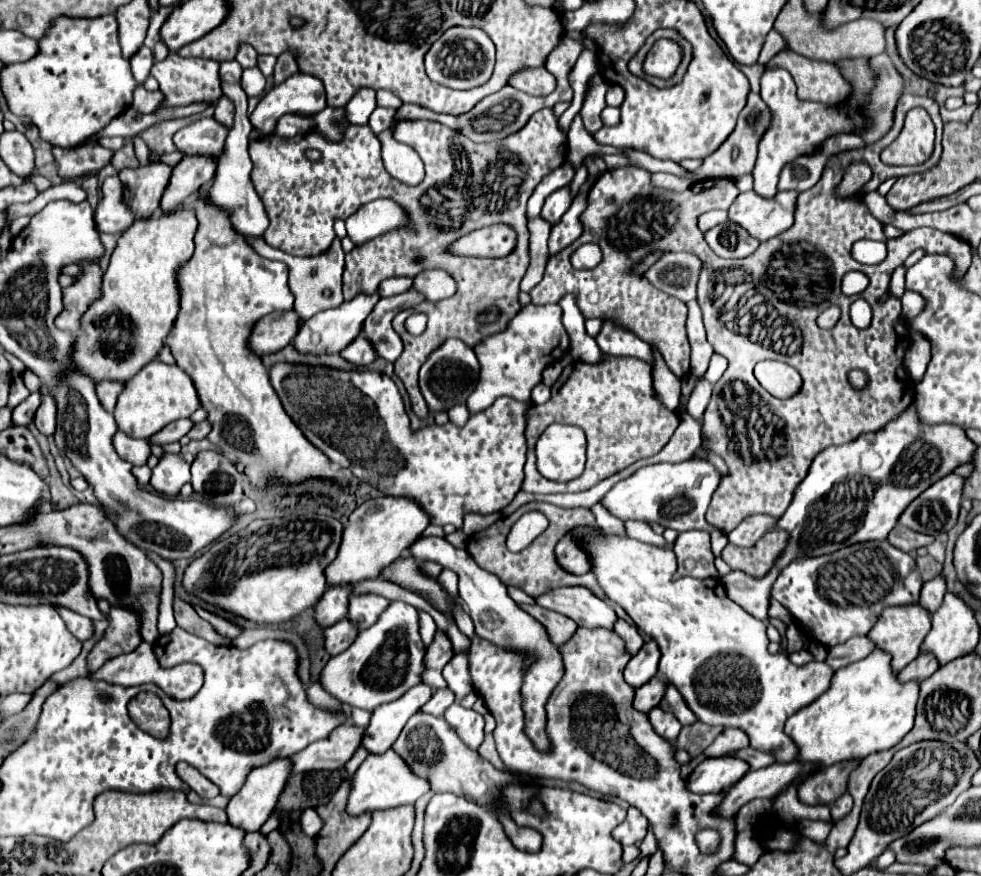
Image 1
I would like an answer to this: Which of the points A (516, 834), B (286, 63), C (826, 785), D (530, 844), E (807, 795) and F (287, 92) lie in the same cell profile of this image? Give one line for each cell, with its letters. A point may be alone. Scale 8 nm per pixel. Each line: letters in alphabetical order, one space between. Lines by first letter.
A D
B
C E
F

